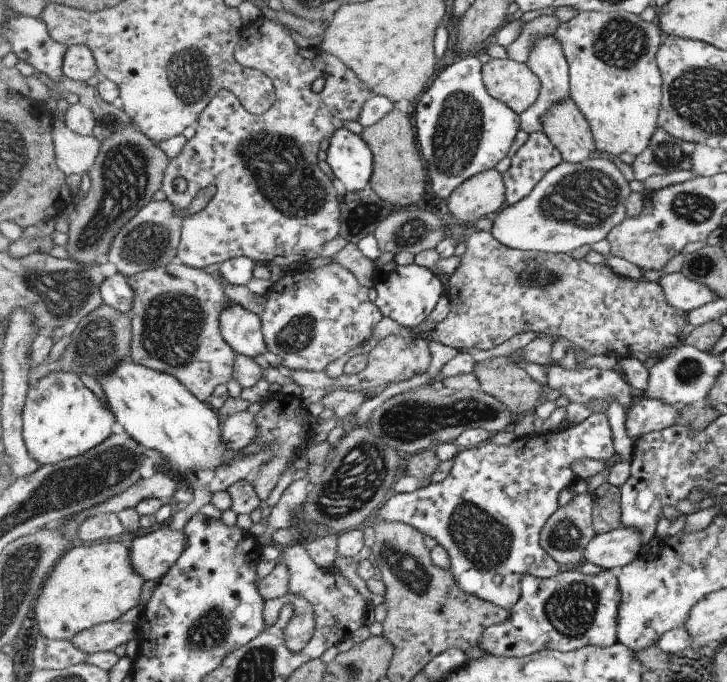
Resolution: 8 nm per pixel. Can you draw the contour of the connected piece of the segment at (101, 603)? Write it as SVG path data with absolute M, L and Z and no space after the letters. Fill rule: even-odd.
M126 542L90 543L71 547L49 573L34 606L39 635L71 641L82 630L121 618L136 607L145 584L130 563L131 545Z

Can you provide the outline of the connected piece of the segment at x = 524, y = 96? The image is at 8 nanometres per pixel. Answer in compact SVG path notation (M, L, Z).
M491 59L482 72L489 94L508 104L517 114L531 108L540 98L542 82L527 63Z

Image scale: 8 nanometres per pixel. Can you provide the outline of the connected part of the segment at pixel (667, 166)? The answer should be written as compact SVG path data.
M659 126L652 143L631 164L635 180L645 181L650 176L690 170L695 143L679 140Z

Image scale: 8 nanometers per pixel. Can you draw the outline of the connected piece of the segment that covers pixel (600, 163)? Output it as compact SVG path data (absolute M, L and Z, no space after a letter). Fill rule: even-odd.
M598 154L585 159L582 163L564 160L547 172L526 197L514 205L506 205L499 211L495 215L490 232L501 244L512 249L569 254L579 246L591 246L603 238L607 239L613 228L626 219L626 204L631 194L627 178L605 155Z

